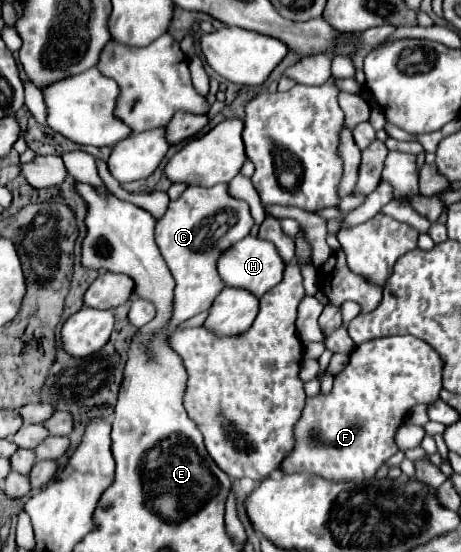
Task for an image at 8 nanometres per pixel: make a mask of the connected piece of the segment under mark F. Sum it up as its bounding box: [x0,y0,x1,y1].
[281,336,445,482]

